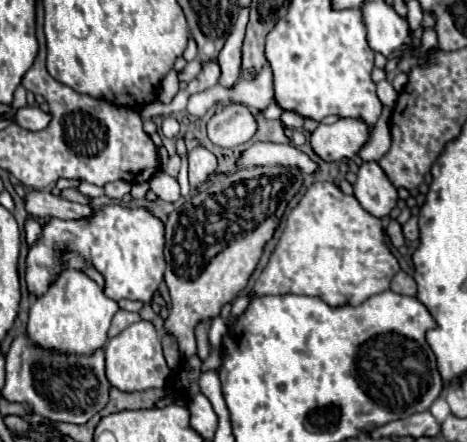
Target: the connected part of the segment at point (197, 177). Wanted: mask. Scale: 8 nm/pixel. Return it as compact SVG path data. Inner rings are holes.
M202 145L190 151L190 187L198 189L216 171L216 157Z

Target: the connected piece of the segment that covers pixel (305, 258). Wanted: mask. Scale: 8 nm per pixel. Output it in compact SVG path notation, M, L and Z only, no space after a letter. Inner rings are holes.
M328 181L326 205L324 197L302 197L302 203L288 215L286 229L282 231L266 269L260 273L252 287L252 295L310 295L324 299L330 307L360 305L368 297L388 291L392 277L400 265L390 253L384 227L374 219L354 195L344 195L340 187Z

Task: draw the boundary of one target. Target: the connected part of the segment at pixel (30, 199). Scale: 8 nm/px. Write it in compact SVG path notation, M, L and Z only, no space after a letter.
M30 191L26 197L26 209L34 217L58 217L66 221L90 219L94 217L94 209L90 205L70 203L66 199L54 197L46 191Z

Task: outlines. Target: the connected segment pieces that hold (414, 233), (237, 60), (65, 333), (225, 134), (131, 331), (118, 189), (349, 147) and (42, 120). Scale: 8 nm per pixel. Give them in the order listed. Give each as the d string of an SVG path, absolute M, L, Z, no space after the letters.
M414 215L402 225L402 229L404 229L404 237L408 241L416 241L418 239L418 219Z
M242 7L238 13L238 23L230 35L230 39L226 41L224 49L218 55L218 63L222 69L220 75L220 85L222 87L232 87L238 79L240 79L240 63L242 63L242 39L244 39L244 31L248 25L248 17L250 17L250 7Z
M64 267L50 283L48 291L40 295L30 307L28 337L40 347L90 355L90 351L106 345L106 333L118 309L118 303L106 297L104 289L96 285L96 281L90 279L84 271Z
M230 103L222 107L208 121L208 137L218 147L236 147L248 143L258 129L258 123L250 109L242 103Z
M138 321L118 333L108 341L106 347L106 377L110 385L120 391L144 391L144 389L164 389L170 381L170 367L166 365L162 345L156 327L150 321Z
M108 183L104 187L104 193L110 199L122 199L122 195L126 195L128 191L130 191L130 185L128 183Z
M340 119L334 125L316 127L310 137L310 145L320 159L332 163L340 159L352 159L360 147L368 141L370 129L358 119Z
M24 107L24 109L18 109L16 113L16 123L30 131L42 131L48 127L50 121L52 121L52 115L48 115L40 107Z

